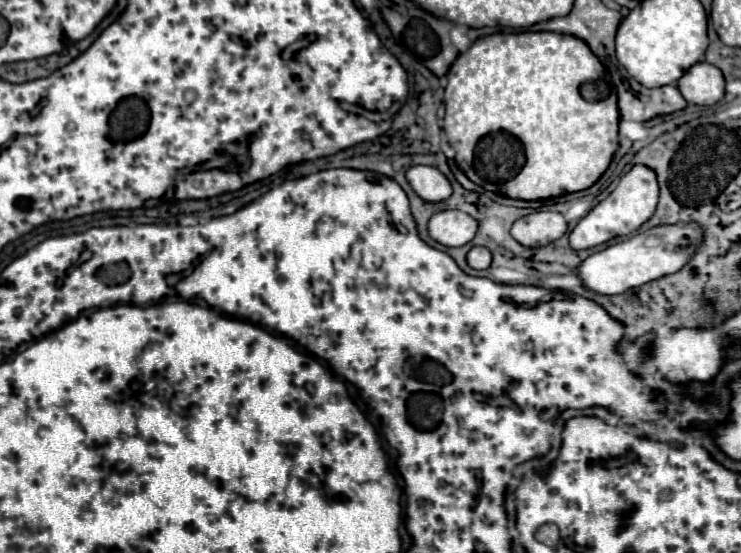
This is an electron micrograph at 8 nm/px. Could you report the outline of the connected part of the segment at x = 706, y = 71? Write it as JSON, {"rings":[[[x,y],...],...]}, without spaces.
{"rings":[[[702,61],[680,77],[678,89],[688,103],[716,105],[724,97],[724,77],[718,67]]]}

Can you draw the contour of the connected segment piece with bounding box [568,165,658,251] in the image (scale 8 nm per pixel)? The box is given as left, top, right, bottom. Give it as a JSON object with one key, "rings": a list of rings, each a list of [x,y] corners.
{"rings":[[[634,165],[620,179],[618,187],[604,201],[600,201],[584,219],[580,219],[580,223],[574,227],[574,231],[568,237],[570,247],[580,251],[580,249],[590,249],[600,243],[606,243],[612,237],[630,235],[652,217],[656,203],[658,203],[658,181],[654,177],[654,171],[646,169],[646,165]]]}

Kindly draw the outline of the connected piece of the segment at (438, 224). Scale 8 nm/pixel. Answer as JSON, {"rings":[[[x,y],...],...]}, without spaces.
{"rings":[[[438,211],[428,221],[428,235],[444,247],[462,247],[472,241],[478,223],[462,211]]]}

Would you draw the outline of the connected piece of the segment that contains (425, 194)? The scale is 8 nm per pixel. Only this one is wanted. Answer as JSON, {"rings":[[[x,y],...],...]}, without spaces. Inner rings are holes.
{"rings":[[[414,165],[406,171],[406,179],[412,185],[412,189],[418,193],[424,201],[444,201],[452,193],[450,181],[436,169],[428,165]]]}

